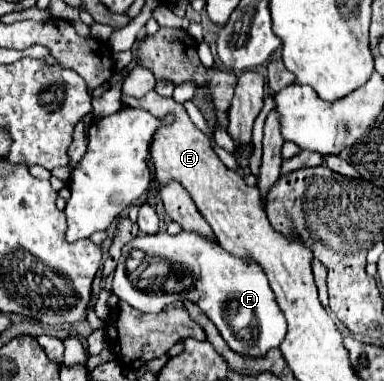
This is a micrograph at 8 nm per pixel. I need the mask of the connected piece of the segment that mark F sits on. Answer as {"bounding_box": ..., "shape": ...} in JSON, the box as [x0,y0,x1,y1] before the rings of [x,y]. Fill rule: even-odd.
{"bounding_box":[112,231,286,357],"shape":[[[164,231],[154,235],[136,235],[130,243],[122,247],[124,251],[122,257],[128,257],[130,249],[142,249],[148,255],[168,259],[170,263],[178,263],[188,273],[192,273],[192,289],[182,293],[144,293],[136,289],[130,283],[130,279],[114,279],[112,293],[116,293],[118,299],[130,303],[138,311],[158,313],[166,305],[170,305],[174,297],[192,299],[218,327],[220,335],[230,345],[230,349],[246,357],[264,357],[270,349],[280,347],[280,341],[284,341],[284,333],[286,333],[284,315],[280,313],[280,307],[276,305],[276,297],[272,297],[268,279],[264,277],[262,269],[256,263],[250,265],[248,261],[238,259],[230,255],[228,251],[224,251],[218,243],[210,243],[198,233],[186,233],[186,231],[178,235],[168,235]]]}

